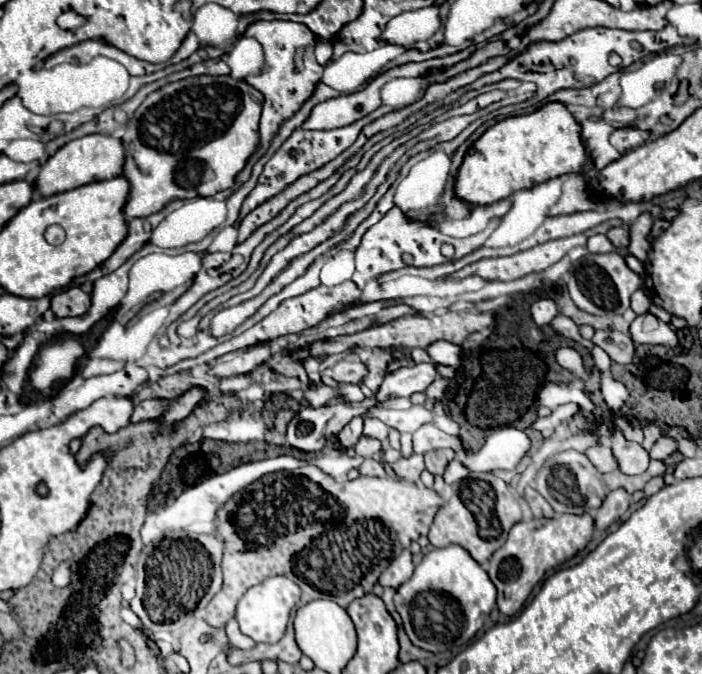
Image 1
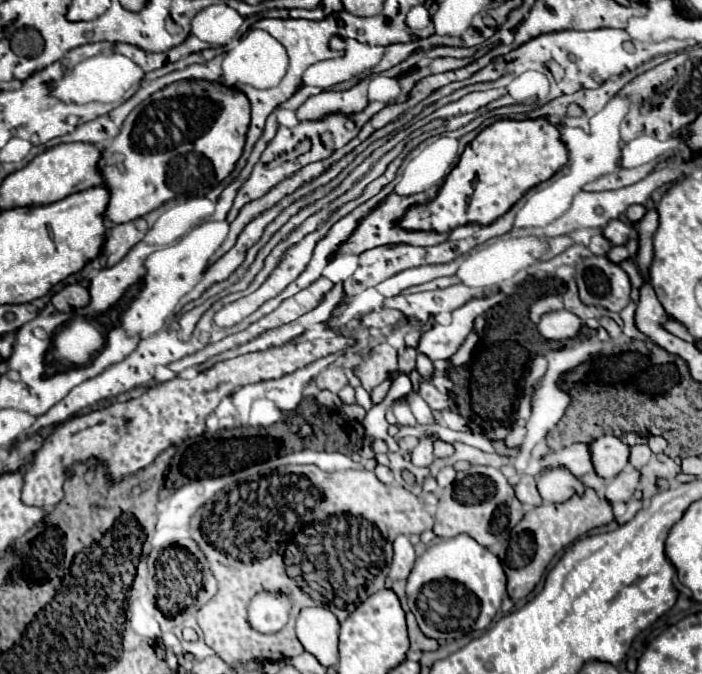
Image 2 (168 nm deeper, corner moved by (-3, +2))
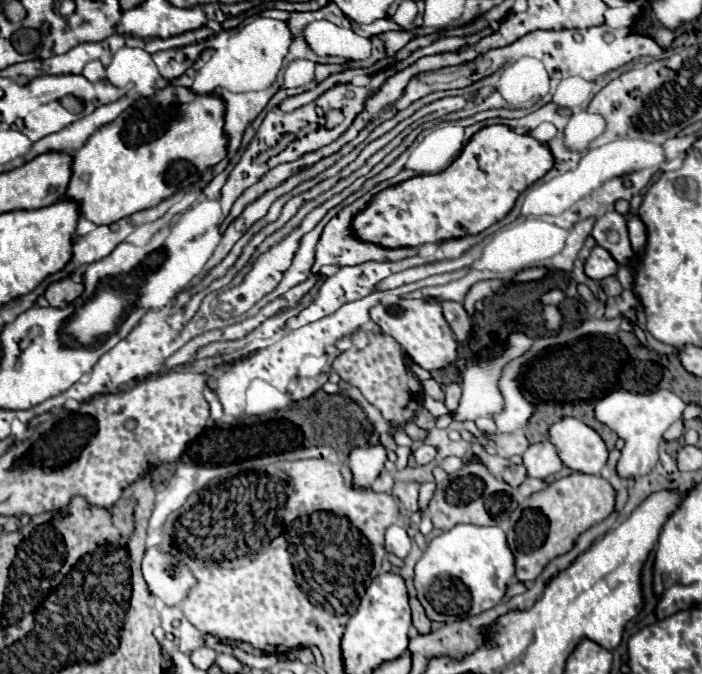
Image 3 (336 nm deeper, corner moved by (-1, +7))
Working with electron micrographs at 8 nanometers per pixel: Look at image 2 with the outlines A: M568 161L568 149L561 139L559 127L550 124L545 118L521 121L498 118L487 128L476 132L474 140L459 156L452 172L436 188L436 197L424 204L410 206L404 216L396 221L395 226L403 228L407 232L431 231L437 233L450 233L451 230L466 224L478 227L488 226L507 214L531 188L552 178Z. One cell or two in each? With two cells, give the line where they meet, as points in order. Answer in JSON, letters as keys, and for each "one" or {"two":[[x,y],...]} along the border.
{"A":"one"}

